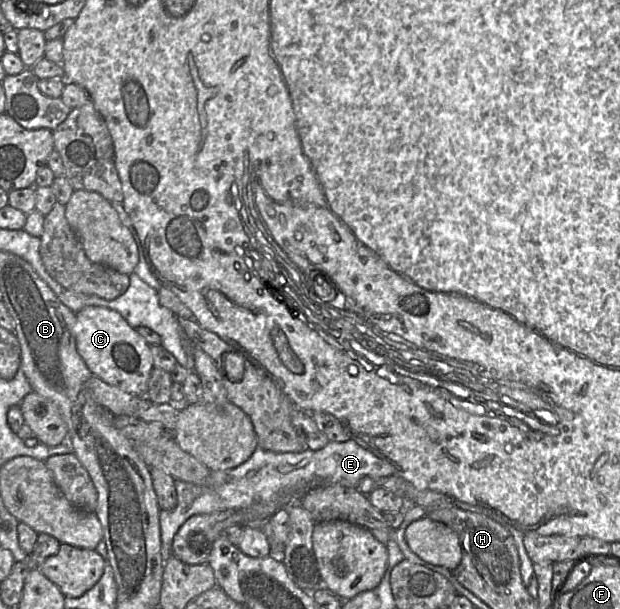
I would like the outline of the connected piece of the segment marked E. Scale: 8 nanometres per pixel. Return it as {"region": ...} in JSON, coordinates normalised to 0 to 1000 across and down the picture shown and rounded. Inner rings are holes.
{"region":[[[566,721],[558,726],[529,726],[519,737],[492,737],[487,742],[437,742],[415,734],[406,747],[385,765],[358,773],[340,773],[332,791],[327,795],[310,795],[282,787],[285,831],[279,837],[260,837],[256,844],[263,923],[266,924],[277,911],[277,893],[284,875],[313,846],[339,844],[374,834],[398,834],[410,826],[435,819],[460,801],[477,801],[477,806],[485,806],[485,814],[489,814],[495,806],[510,800],[548,795],[577,800],[582,808],[592,813],[600,803],[608,801],[600,798],[600,787],[626,783],[635,778],[637,768],[629,759]]]}

